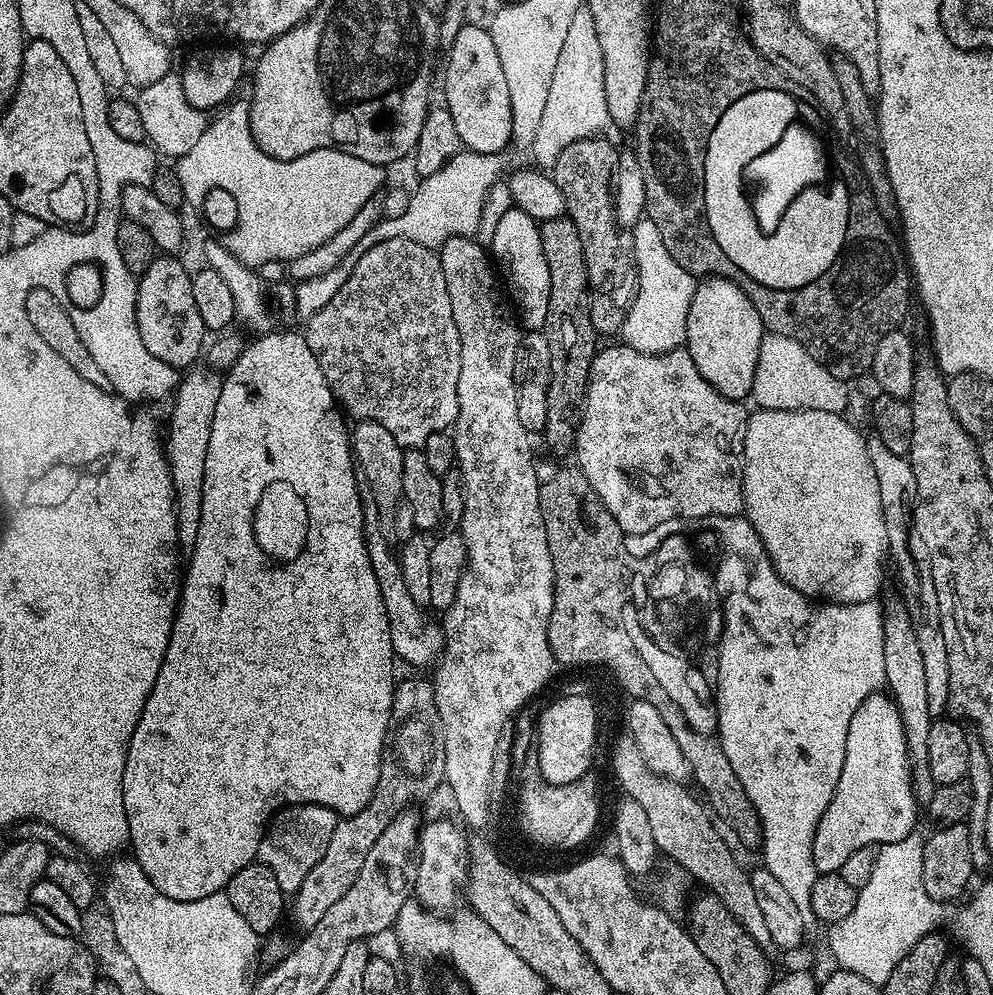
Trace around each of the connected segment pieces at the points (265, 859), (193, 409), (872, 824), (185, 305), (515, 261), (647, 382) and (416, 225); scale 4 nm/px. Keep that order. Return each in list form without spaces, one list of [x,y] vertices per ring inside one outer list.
[[[290,804],[280,809],[271,820],[260,843],[259,863],[265,864],[278,878],[278,886],[285,894],[295,894],[306,882],[306,874],[322,862],[330,838],[334,838],[338,814],[317,804]]]
[[[196,366],[185,373],[174,393],[173,402],[175,402],[168,426],[168,438],[165,438],[164,445],[171,470],[173,495],[176,497],[176,529],[180,539],[179,545],[184,550],[191,550],[198,538],[206,446],[209,445],[214,407],[217,406],[222,384],[219,373],[204,366]]]
[[[880,695],[866,697],[862,706],[854,710],[854,718],[850,718],[850,730],[846,730],[846,754],[842,762],[842,774],[838,774],[838,786],[830,798],[830,806],[826,806],[814,830],[812,861],[817,873],[839,872],[842,862],[846,862],[846,858],[850,858],[854,850],[898,842],[917,827],[918,801],[915,790],[912,789],[912,766],[899,707],[891,695]]]
[[[172,254],[157,255],[138,278],[136,325],[146,350],[150,350],[154,358],[162,358],[162,362],[184,370],[201,359],[206,348],[206,329],[202,314],[198,314],[198,306],[194,306],[193,273],[187,272],[183,262],[176,259],[180,258]]]
[[[509,207],[508,212],[502,214],[502,222],[498,222],[498,230],[494,230],[490,252],[498,264],[500,259],[500,264],[508,275],[506,288],[510,293],[511,303],[520,307],[519,323],[529,332],[541,331],[550,306],[550,270],[546,270],[546,258],[542,254],[540,224],[530,219],[520,208]]]
[[[617,342],[612,344],[609,348],[601,347],[597,351],[596,357],[592,360],[592,365],[588,371],[588,389],[584,395],[584,403],[582,405],[582,411],[580,414],[580,425],[576,427],[576,442],[574,445],[574,457],[576,456],[575,463],[582,470],[582,474],[586,474],[586,478],[590,482],[590,486],[594,486],[594,490],[598,494],[598,498],[606,506],[606,510],[610,510],[610,514],[614,514],[614,518],[618,522],[618,526],[625,534],[633,536],[634,534],[646,534],[646,530],[654,530],[654,526],[662,526],[662,522],[670,522],[677,518],[691,522],[691,520],[703,521],[710,516],[738,516],[743,513],[744,510],[744,439],[746,438],[746,426],[748,425],[748,418],[750,415],[749,409],[744,409],[745,405],[738,400],[727,400],[722,394],[718,394],[718,390],[714,390],[714,386],[710,386],[710,382],[706,382],[706,378],[702,378],[702,374],[698,374],[698,366],[694,366],[694,358],[690,358],[687,347],[681,346],[670,350],[669,352],[663,352],[657,356],[651,356],[645,352],[639,352],[634,350],[628,344],[623,342]]]
[[[467,150],[457,152],[454,159],[449,160],[447,164],[442,166],[442,170],[425,176],[419,181],[420,185],[414,188],[414,191],[411,193],[409,206],[404,214],[393,220],[381,218],[377,220],[374,227],[366,230],[366,234],[360,244],[354,246],[352,256],[361,256],[364,251],[375,249],[387,240],[395,241],[397,239],[396,236],[409,240],[412,243],[409,245],[423,246],[428,250],[439,249],[440,245],[446,243],[452,236],[472,236],[480,227],[482,206],[486,202],[486,194],[490,190],[490,186],[497,183],[498,177],[496,175],[500,172],[500,159],[501,157],[496,154],[477,154]]]

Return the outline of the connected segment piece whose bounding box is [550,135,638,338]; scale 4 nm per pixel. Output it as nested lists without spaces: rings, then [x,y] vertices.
[[[581,135],[580,140],[568,140],[566,150],[558,154],[558,162],[554,162],[550,169],[553,182],[562,190],[564,207],[567,215],[572,217],[574,226],[578,226],[582,238],[582,250],[586,258],[588,271],[588,305],[590,306],[590,322],[594,322],[597,337],[612,336],[623,333],[626,314],[636,297],[638,274],[636,273],[636,255],[631,231],[620,227],[614,214],[612,205],[612,178],[618,167],[618,148],[608,140],[600,140],[599,135]]]

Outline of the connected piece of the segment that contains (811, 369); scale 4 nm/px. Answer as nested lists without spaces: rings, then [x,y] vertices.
[[[765,334],[758,350],[758,366],[754,370],[754,386],[751,399],[757,400],[760,408],[770,410],[826,410],[843,413],[848,404],[849,385],[834,378],[822,362],[818,362],[789,336]]]

